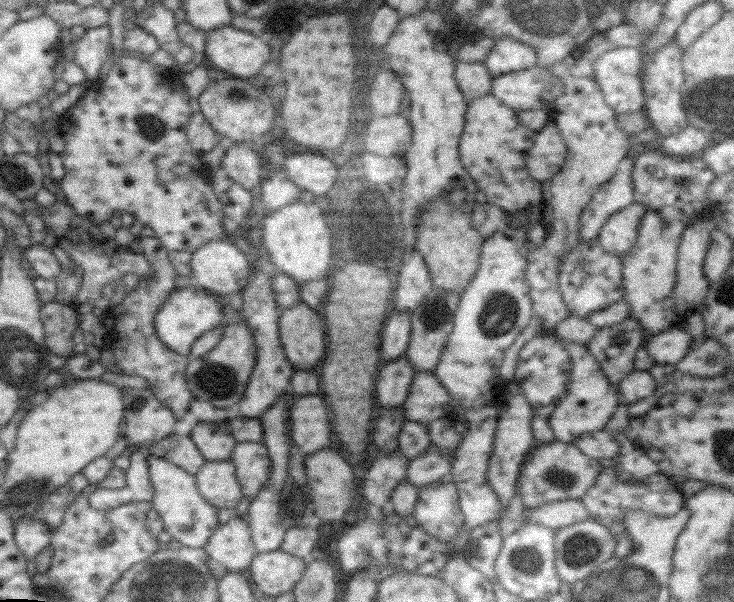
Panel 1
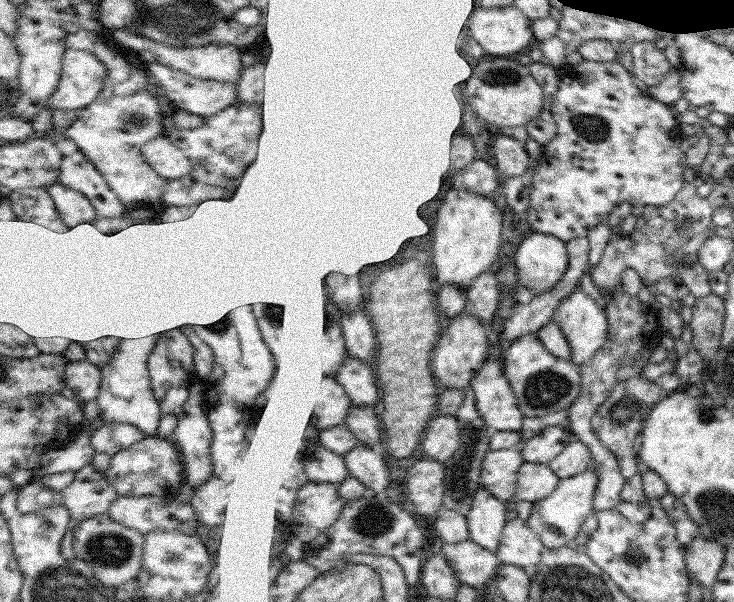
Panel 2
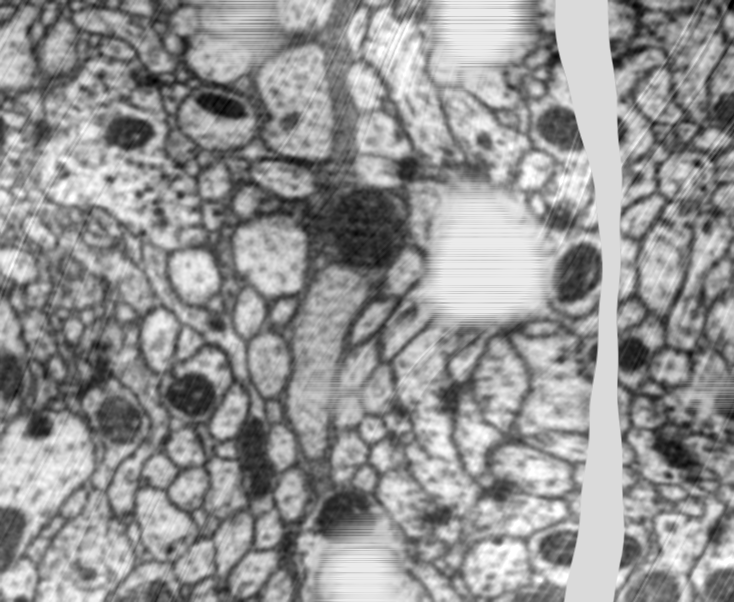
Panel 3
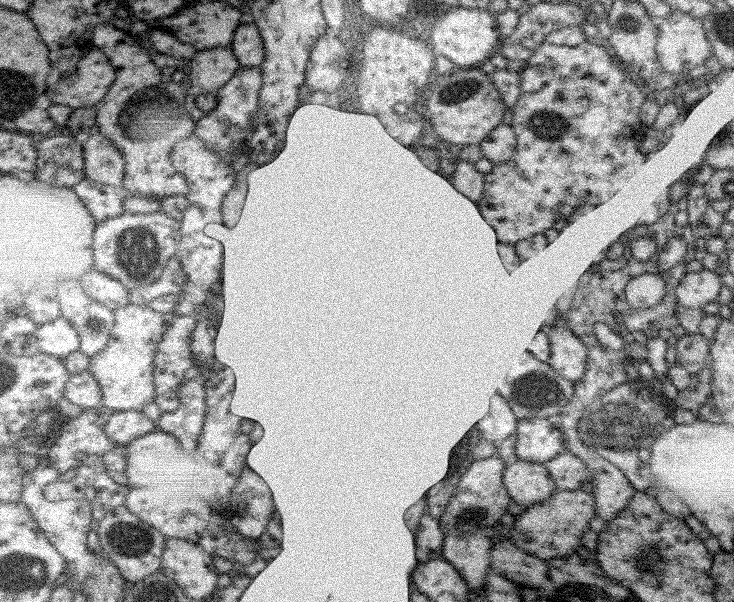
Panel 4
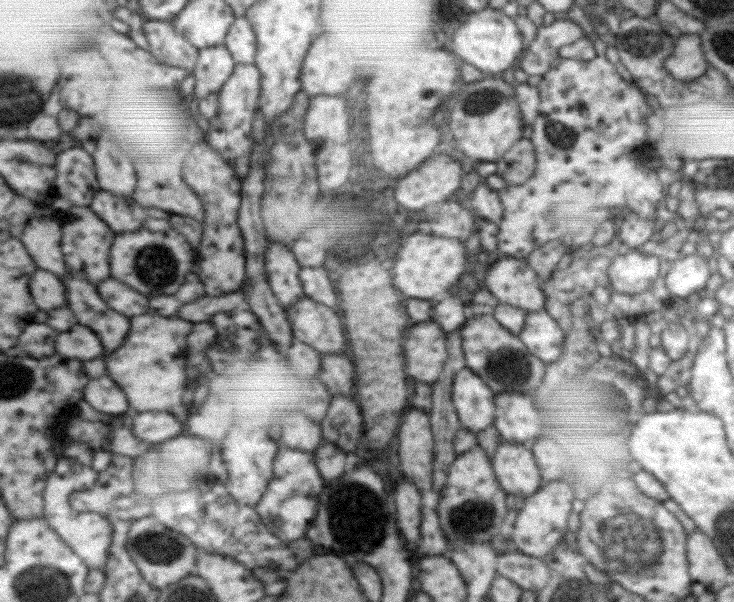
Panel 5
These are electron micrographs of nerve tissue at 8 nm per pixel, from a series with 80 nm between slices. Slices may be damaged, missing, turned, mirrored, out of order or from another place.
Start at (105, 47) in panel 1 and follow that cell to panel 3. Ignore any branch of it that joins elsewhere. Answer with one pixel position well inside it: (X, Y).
(57, 52)

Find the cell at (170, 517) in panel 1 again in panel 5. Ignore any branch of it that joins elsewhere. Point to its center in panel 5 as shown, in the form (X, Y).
(540, 528)

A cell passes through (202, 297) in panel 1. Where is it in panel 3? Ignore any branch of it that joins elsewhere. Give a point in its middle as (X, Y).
(158, 336)

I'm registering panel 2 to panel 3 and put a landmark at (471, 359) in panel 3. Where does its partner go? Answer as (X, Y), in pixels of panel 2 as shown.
(197, 351)

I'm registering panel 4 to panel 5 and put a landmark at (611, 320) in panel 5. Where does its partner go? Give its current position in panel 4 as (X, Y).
(628, 338)

